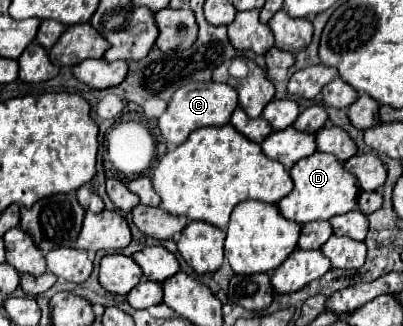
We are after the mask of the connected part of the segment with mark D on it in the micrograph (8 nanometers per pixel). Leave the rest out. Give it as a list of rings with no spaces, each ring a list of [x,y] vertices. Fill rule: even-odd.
[[[315,152],[309,158],[299,160],[291,168],[291,178],[293,178],[293,190],[279,202],[279,212],[299,224],[321,220],[321,218],[333,218],[337,214],[345,214],[357,208],[357,196],[359,196],[359,186],[357,186],[357,176],[347,172],[343,168],[343,162],[339,162],[333,154],[325,152]],[[313,214],[333,214],[333,216],[313,216]]]

